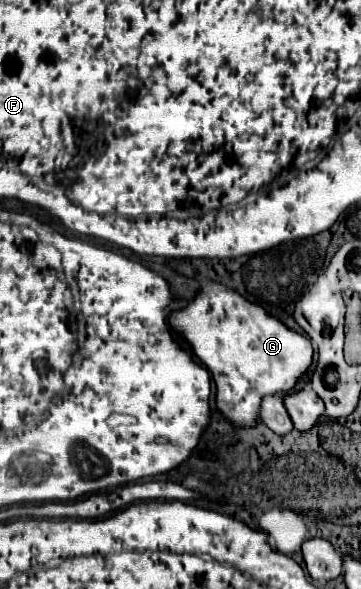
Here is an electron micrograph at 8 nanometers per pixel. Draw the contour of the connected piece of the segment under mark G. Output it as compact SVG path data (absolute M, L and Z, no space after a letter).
M210 283L186 309L174 311L170 323L214 375L220 413L240 427L252 425L258 419L264 395L288 393L312 363L314 351L308 337L290 331L262 307L248 303L220 283Z

